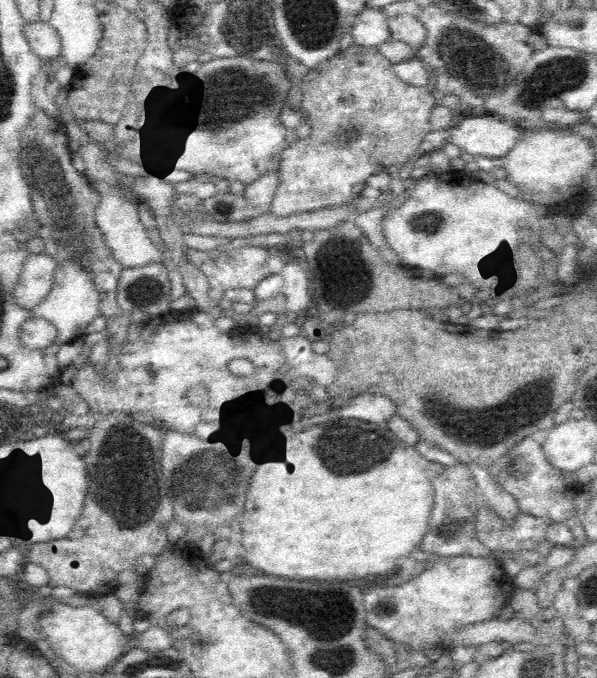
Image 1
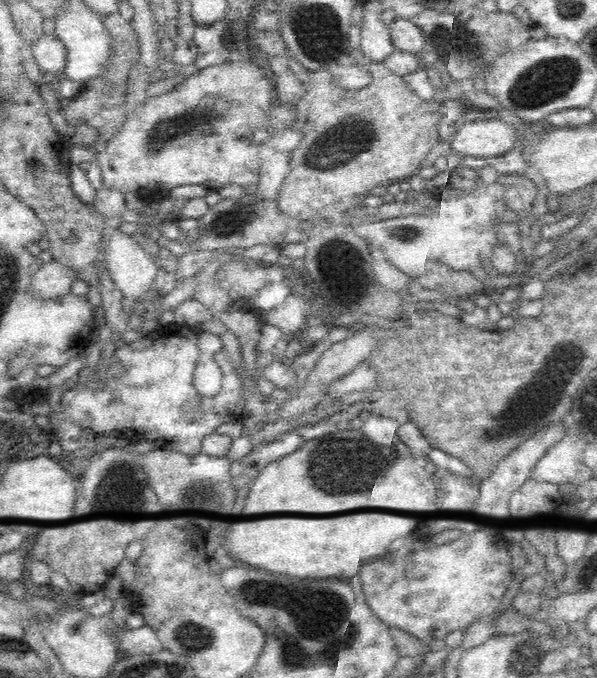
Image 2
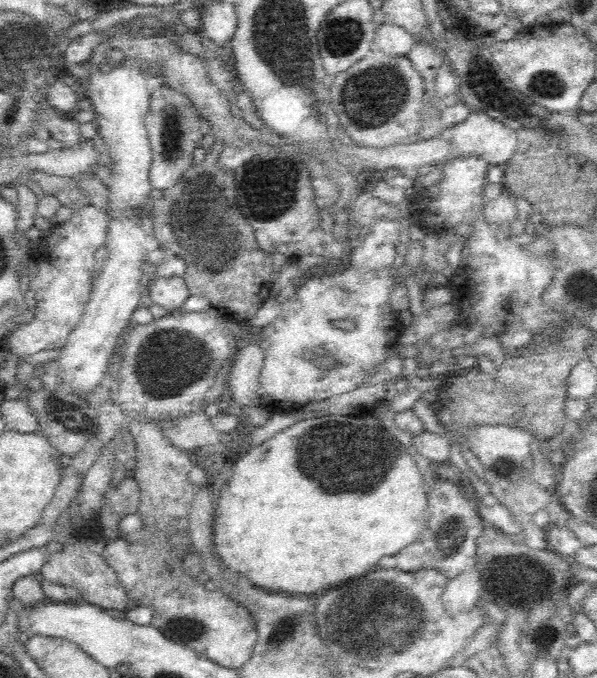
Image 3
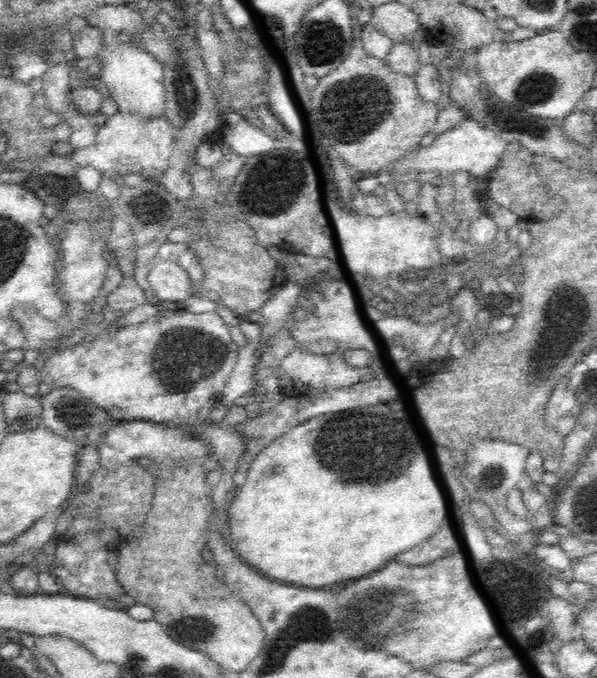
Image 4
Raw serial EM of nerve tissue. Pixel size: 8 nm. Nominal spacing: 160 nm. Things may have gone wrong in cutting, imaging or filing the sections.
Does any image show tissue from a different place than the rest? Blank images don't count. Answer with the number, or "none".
none

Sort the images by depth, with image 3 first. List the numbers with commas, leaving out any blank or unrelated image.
3, 4, 2, 1

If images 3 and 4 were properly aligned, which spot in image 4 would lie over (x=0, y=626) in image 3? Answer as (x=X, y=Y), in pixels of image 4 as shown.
(x=2, y=625)

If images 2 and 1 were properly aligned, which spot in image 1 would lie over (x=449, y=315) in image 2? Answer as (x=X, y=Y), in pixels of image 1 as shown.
(x=448, y=314)

